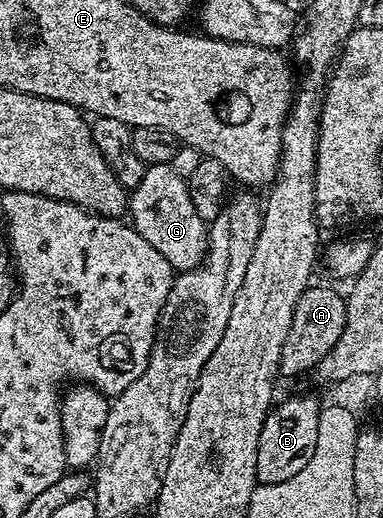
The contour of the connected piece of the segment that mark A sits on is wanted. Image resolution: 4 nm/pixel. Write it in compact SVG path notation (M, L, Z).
M308 285L307 291L297 300L293 324L289 324L289 336L285 336L285 344L281 344L279 373L284 379L307 374L310 370L312 373L321 364L321 360L333 352L333 344L337 344L337 340L341 340L341 332L345 332L346 297L327 286L315 285Z

